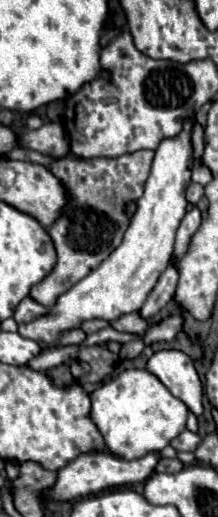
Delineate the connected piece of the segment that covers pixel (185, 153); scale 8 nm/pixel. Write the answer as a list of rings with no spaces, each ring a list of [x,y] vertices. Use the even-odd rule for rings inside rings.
[[[187,116],[183,120],[183,130],[173,138],[161,140],[161,144],[157,146],[151,174],[145,182],[145,192],[137,200],[137,208],[131,216],[131,224],[119,248],[115,248],[109,254],[109,258],[103,260],[99,268],[95,268],[89,276],[85,276],[71,290],[61,294],[57,298],[57,304],[49,310],[47,316],[41,316],[27,324],[19,324],[17,332],[23,338],[57,344],[61,332],[77,328],[85,320],[93,318],[115,320],[121,314],[139,310],[143,306],[145,298],[153,290],[161,272],[169,264],[169,256],[173,254],[175,232],[187,212],[185,190],[191,182],[191,170],[193,170],[193,146],[191,146],[193,126],[195,120]]]

